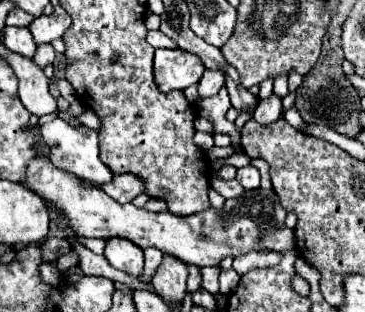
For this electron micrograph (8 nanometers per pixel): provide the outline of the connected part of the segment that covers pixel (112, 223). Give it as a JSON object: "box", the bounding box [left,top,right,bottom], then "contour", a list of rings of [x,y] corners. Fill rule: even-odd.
{"box":[28,157,296,267],"contour":[[[36,157],[28,163],[28,189],[46,199],[48,205],[58,207],[70,221],[76,235],[82,237],[124,237],[136,243],[140,249],[156,247],[162,253],[170,253],[188,265],[218,267],[224,257],[238,257],[250,251],[290,251],[296,247],[294,231],[284,225],[286,209],[280,205],[278,195],[270,189],[244,191],[242,197],[228,199],[222,209],[210,207],[208,211],[180,217],[172,213],[150,213],[138,209],[132,203],[120,205],[104,191],[84,185],[76,175],[68,175],[52,167],[50,159]]]}

